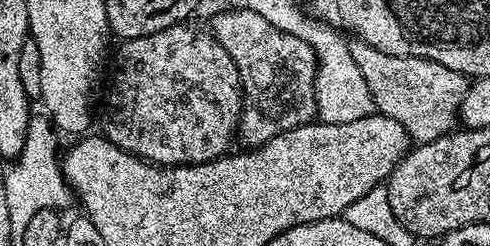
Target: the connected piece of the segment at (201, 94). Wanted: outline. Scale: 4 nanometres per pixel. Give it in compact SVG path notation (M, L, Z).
M190 25L169 26L155 34L127 38L121 43L122 47L118 50L118 71L114 74L114 87L110 90L110 99L106 102L106 110L110 113L110 119L106 122L104 136L122 150L127 150L137 158L145 158L147 162L153 162L155 166L195 166L201 162L211 162L223 157L231 149L230 141L235 141L238 133L238 121L242 115L242 81L236 64L232 56L224 52L224 48L215 40L213 34L205 29L197 30L196 27Z

